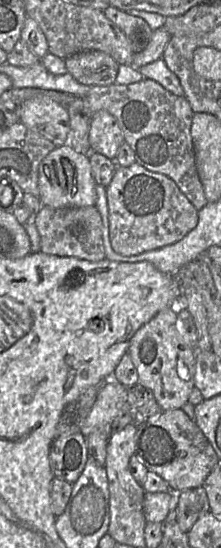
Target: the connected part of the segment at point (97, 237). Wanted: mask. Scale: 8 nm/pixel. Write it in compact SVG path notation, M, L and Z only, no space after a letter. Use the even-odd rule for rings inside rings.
M43 206L32 217L40 236L39 251L60 257L75 257L90 262L105 259L102 217L96 206L53 208Z

